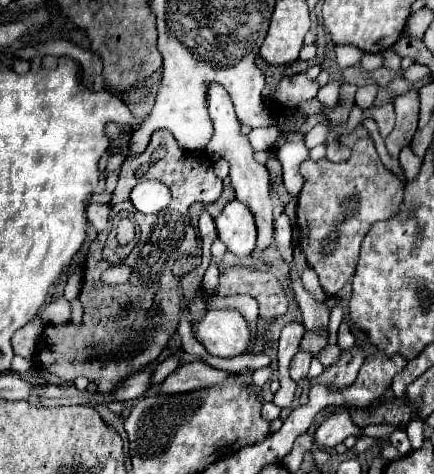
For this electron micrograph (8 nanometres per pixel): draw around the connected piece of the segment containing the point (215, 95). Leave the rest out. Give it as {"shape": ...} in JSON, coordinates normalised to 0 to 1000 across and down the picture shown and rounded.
{"shape":[[[482,177],[477,190],[477,232],[491,257],[491,287],[472,308],[472,325],[482,338],[523,338],[528,342],[528,380],[541,397],[551,422],[578,435],[578,447],[592,468],[592,527],[611,527],[629,506],[629,430],[620,409],[620,363],[606,346],[588,338],[588,316],[574,304],[574,291],[555,278],[555,257],[541,245],[532,203],[509,177]]]}

